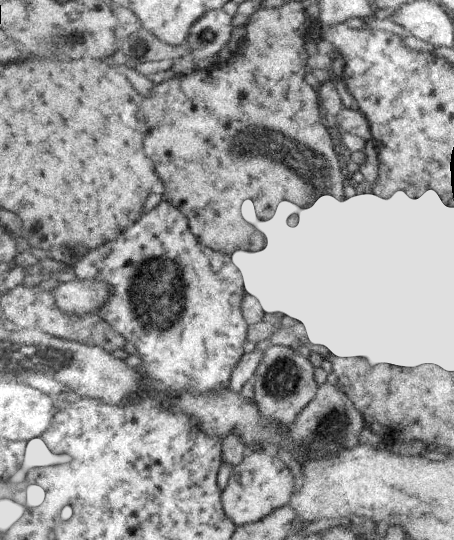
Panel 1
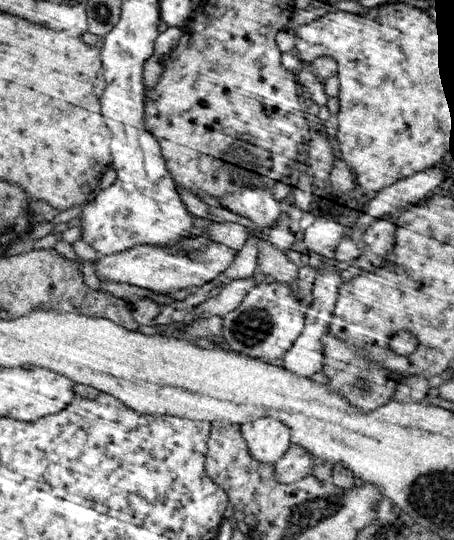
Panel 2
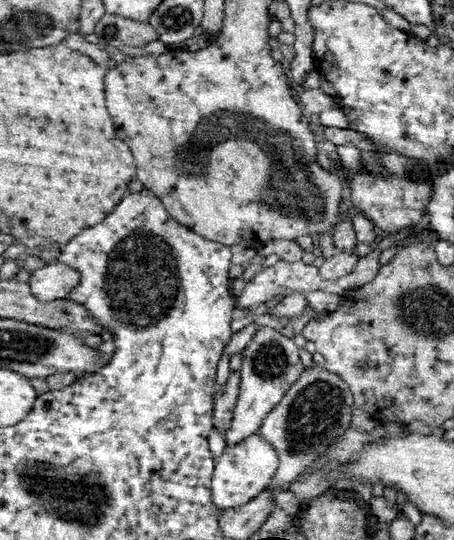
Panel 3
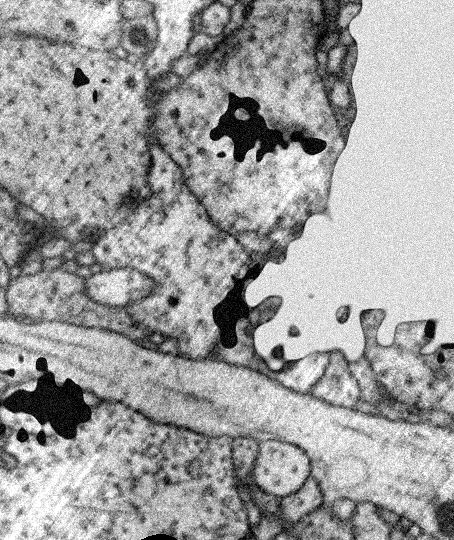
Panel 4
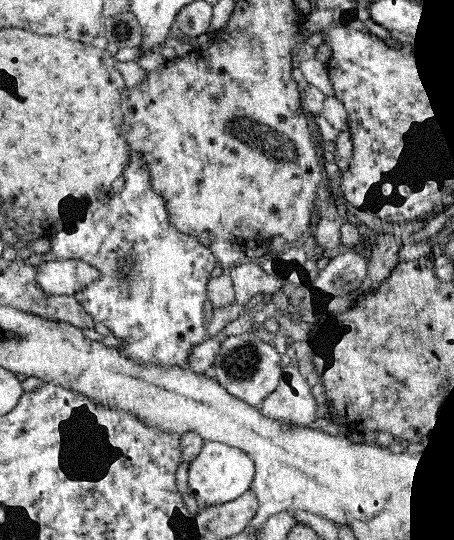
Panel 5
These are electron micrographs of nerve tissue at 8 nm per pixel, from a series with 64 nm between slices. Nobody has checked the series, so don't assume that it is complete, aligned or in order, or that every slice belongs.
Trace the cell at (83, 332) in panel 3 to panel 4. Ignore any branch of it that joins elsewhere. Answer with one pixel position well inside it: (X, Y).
(53, 295)

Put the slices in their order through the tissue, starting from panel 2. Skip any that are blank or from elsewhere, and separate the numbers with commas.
2, 4, 5, 1, 3

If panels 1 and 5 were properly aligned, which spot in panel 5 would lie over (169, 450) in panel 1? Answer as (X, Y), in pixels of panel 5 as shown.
(130, 433)

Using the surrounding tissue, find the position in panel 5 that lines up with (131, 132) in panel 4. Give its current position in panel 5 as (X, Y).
(105, 125)

